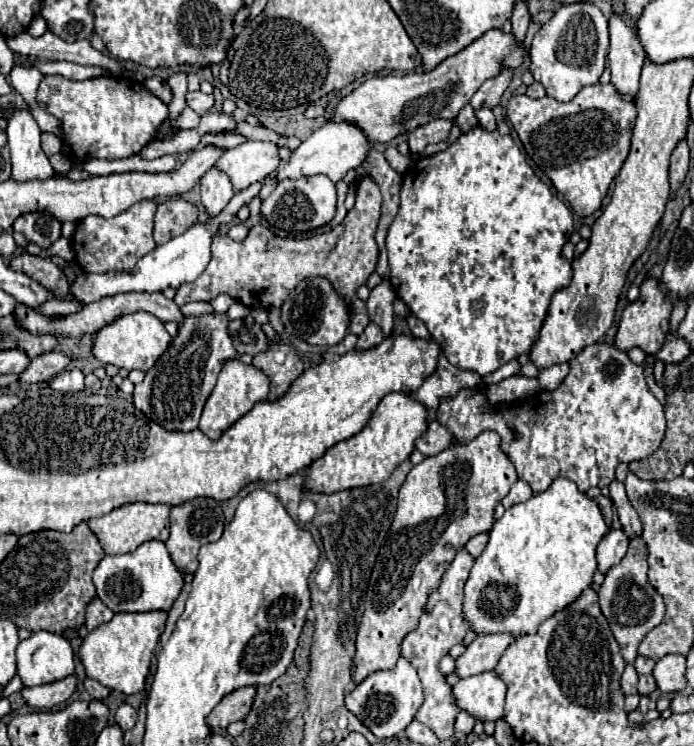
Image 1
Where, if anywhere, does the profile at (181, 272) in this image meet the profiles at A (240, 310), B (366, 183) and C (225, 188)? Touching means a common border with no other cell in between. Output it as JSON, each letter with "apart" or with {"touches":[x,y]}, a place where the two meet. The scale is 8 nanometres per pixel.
{"A":"apart","B":{"touches":[205,266]},"C":{"touches":[226,205]}}

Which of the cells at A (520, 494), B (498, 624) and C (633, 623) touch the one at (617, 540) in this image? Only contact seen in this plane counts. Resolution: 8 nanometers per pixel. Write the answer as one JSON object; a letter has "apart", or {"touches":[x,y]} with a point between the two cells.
{"A":"apart","B":{"touches":[597,546]},"C":{"touches":[621,558]}}

